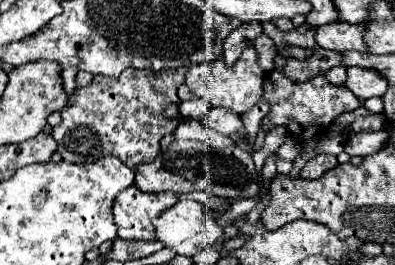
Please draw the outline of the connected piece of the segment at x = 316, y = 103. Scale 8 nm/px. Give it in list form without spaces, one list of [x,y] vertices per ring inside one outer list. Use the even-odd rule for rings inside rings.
[[[280,56],[274,58],[274,70],[268,72],[264,80],[262,100],[268,102],[270,112],[262,118],[260,130],[268,132],[276,126],[284,126],[300,142],[308,142],[316,138],[318,134],[326,132],[326,128],[334,122],[336,116],[344,112],[352,112],[358,106],[362,106],[362,102],[350,90],[346,90],[344,86],[330,84],[322,74],[318,74],[316,78],[310,78],[308,82],[292,82],[290,78],[284,76],[284,58]]]

